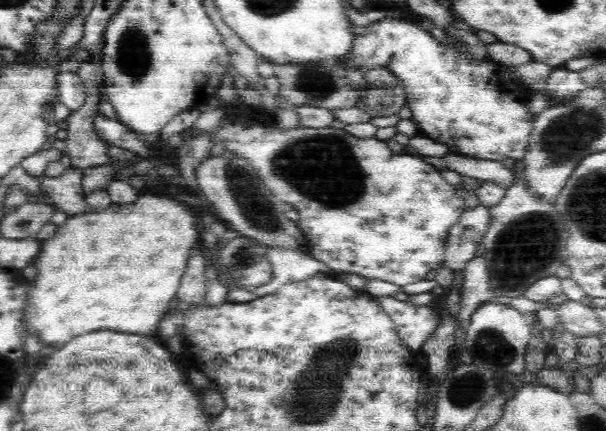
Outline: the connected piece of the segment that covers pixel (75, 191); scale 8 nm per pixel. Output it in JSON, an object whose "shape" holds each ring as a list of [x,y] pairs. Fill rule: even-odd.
{"shape":[[[70,169],[57,177],[40,175],[41,190],[52,199],[61,217],[87,213],[90,209],[82,190],[82,169]]]}

